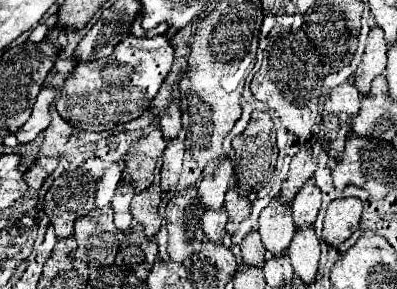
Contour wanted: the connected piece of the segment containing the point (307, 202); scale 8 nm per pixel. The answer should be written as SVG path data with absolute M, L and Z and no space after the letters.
M308 180L300 188L300 194L296 194L296 198L292 202L292 214L294 214L296 228L300 228L300 226L312 226L314 224L316 214L320 210L320 202L322 202L320 188L312 180Z

